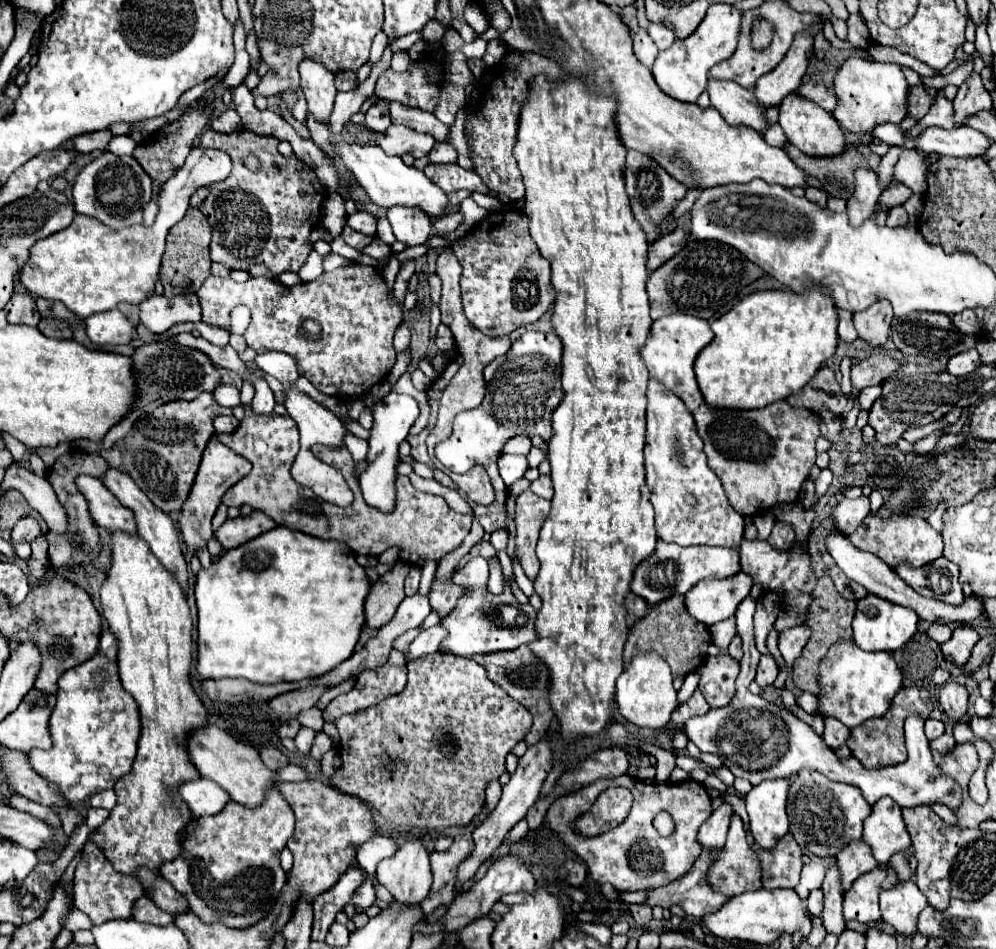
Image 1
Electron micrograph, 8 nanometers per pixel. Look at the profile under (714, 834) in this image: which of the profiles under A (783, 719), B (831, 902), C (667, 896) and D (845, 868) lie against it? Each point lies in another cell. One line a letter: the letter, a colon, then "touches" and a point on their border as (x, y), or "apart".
A: apart
B: apart
C: touches (709, 852)
D: apart

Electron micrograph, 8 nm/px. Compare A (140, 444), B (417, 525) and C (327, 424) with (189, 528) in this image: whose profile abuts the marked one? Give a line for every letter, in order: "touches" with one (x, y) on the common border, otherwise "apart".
A: touches (195, 475)
B: touches (240, 455)
C: apart

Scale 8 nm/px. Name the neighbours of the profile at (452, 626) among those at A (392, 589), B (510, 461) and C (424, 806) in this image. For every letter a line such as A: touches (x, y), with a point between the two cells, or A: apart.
A: apart
B: apart
C: touches (454, 654)

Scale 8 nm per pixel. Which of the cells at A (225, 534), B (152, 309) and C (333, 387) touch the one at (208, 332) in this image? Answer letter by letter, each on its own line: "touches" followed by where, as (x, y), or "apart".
A: apart
B: touches (184, 322)
C: touches (214, 325)

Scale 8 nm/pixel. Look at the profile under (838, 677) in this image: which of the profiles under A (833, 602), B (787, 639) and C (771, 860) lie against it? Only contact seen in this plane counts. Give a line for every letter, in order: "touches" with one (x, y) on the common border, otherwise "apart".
A: touches (822, 659)
B: apart
C: apart

